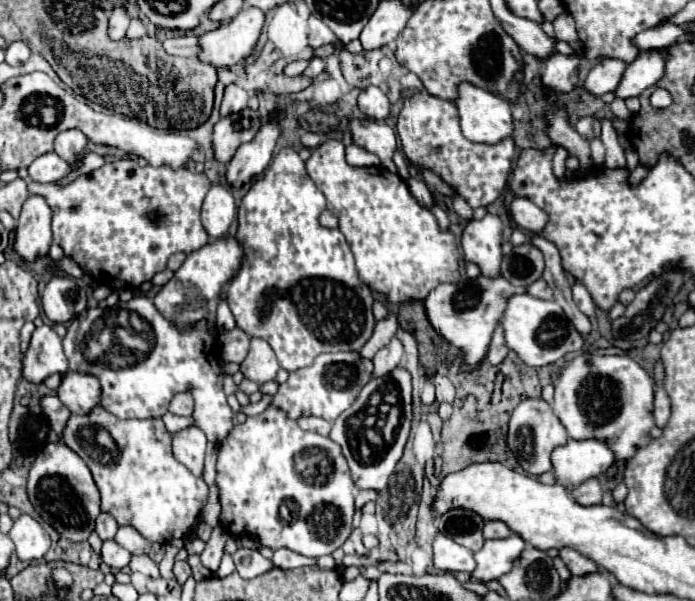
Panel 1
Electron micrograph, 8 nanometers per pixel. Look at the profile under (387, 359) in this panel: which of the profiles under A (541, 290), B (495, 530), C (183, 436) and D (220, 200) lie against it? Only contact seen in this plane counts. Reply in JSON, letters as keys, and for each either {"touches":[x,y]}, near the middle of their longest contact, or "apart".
{"A":"apart","B":"apart","C":"apart","D":"apart"}

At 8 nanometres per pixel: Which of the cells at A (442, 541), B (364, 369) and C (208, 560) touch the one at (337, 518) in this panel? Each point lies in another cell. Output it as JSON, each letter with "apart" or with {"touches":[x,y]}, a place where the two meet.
{"A":"apart","B":{"touches":[284,412]},"C":{"touches":[226,528]}}

